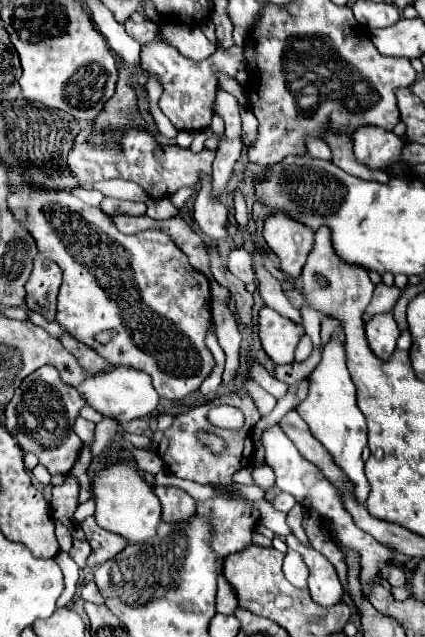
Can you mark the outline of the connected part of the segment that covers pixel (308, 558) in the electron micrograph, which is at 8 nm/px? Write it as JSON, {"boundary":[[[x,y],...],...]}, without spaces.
{"boundary":[[[287,535],[287,545],[301,553],[303,561],[309,569],[309,591],[313,601],[319,605],[335,605],[335,601],[341,601],[343,597],[343,585],[337,577],[335,567],[331,561],[327,561],[319,551],[313,547],[301,543],[295,535]]]}

